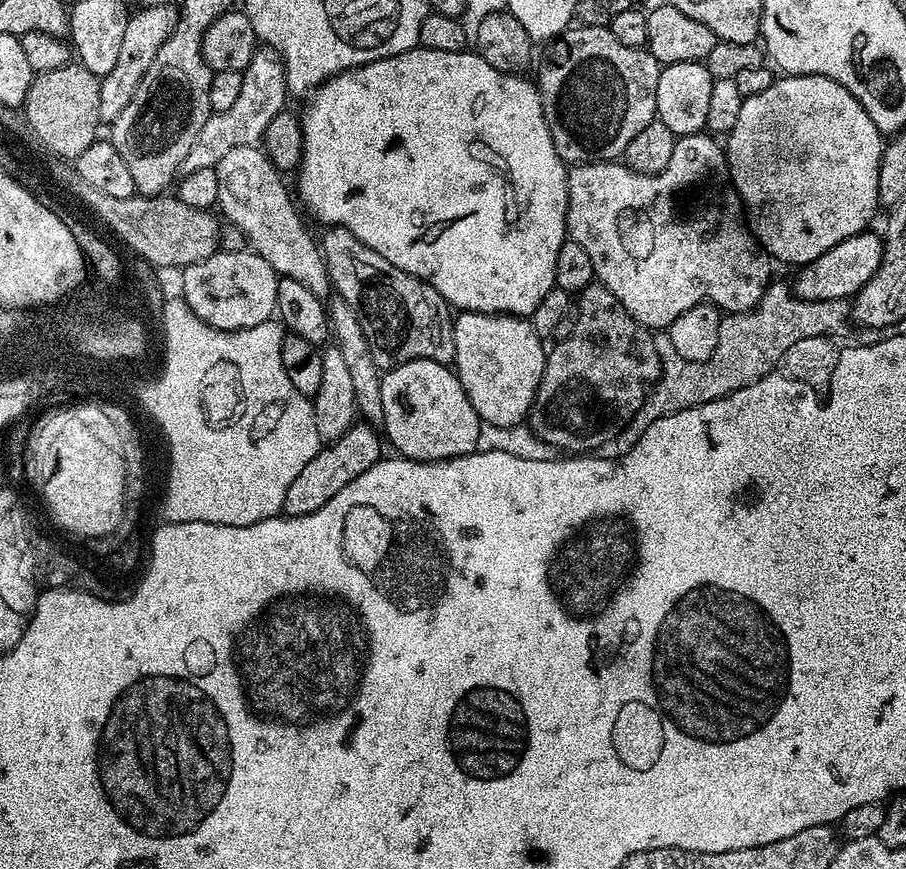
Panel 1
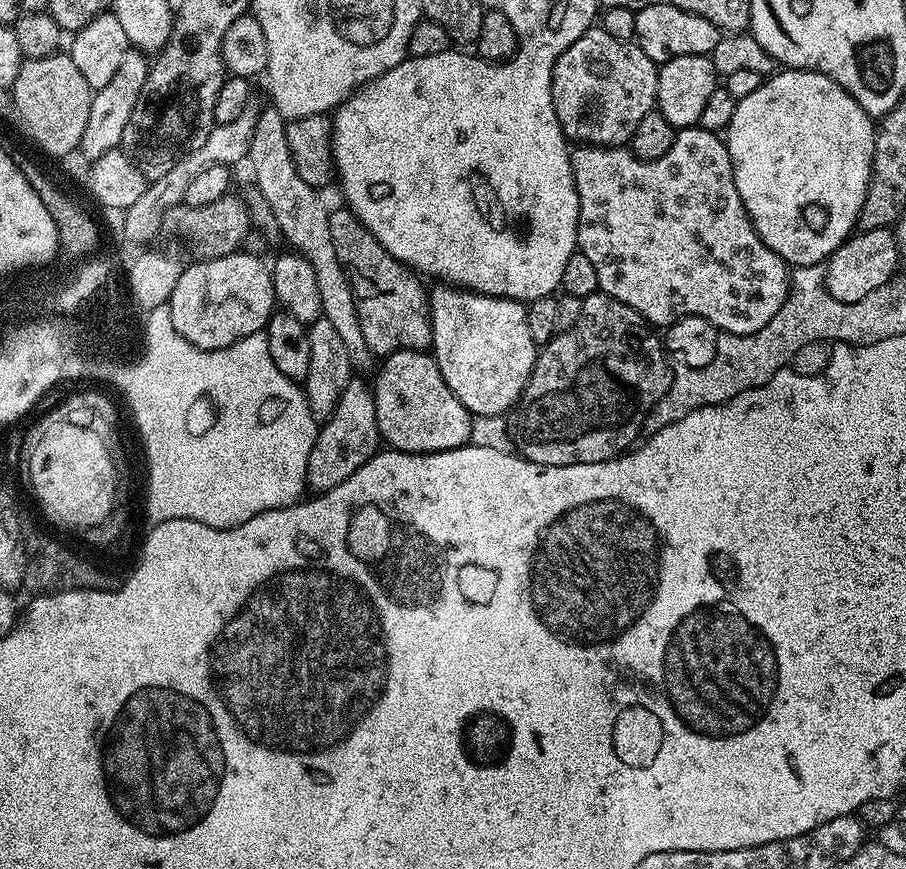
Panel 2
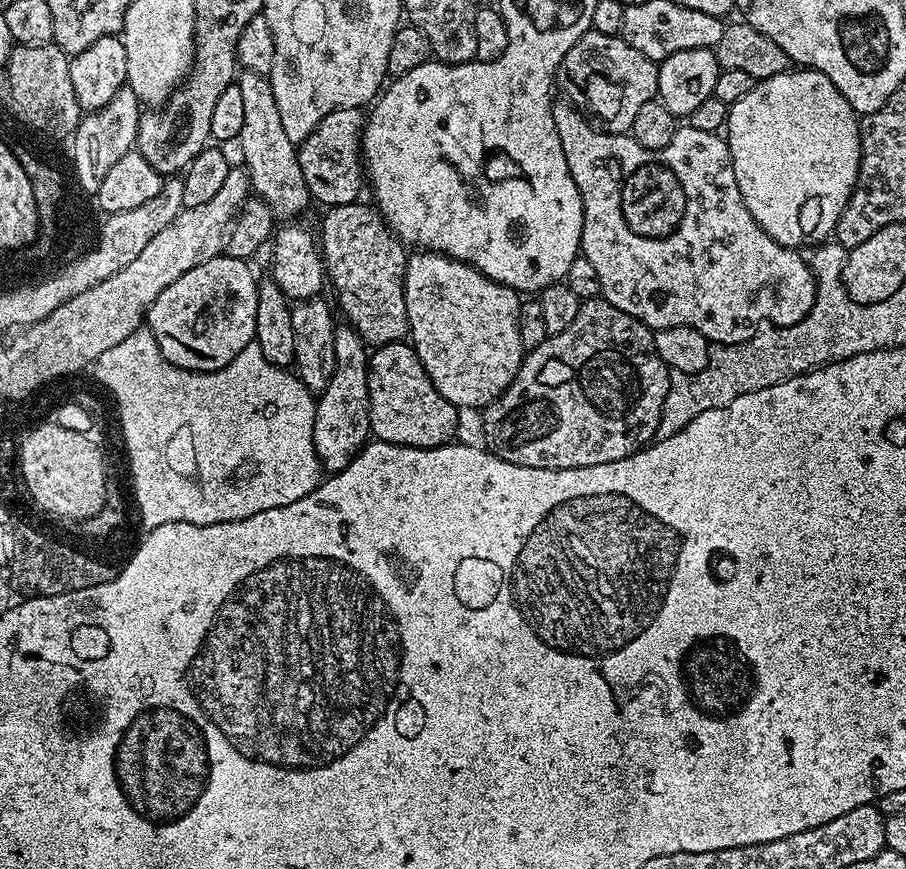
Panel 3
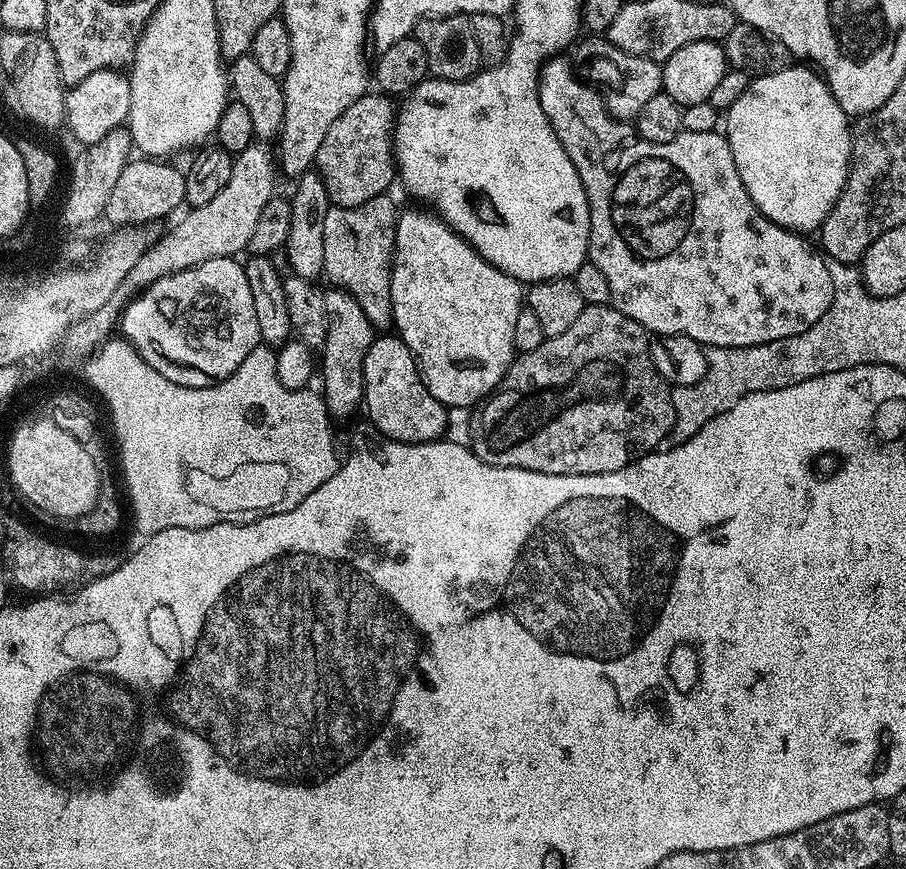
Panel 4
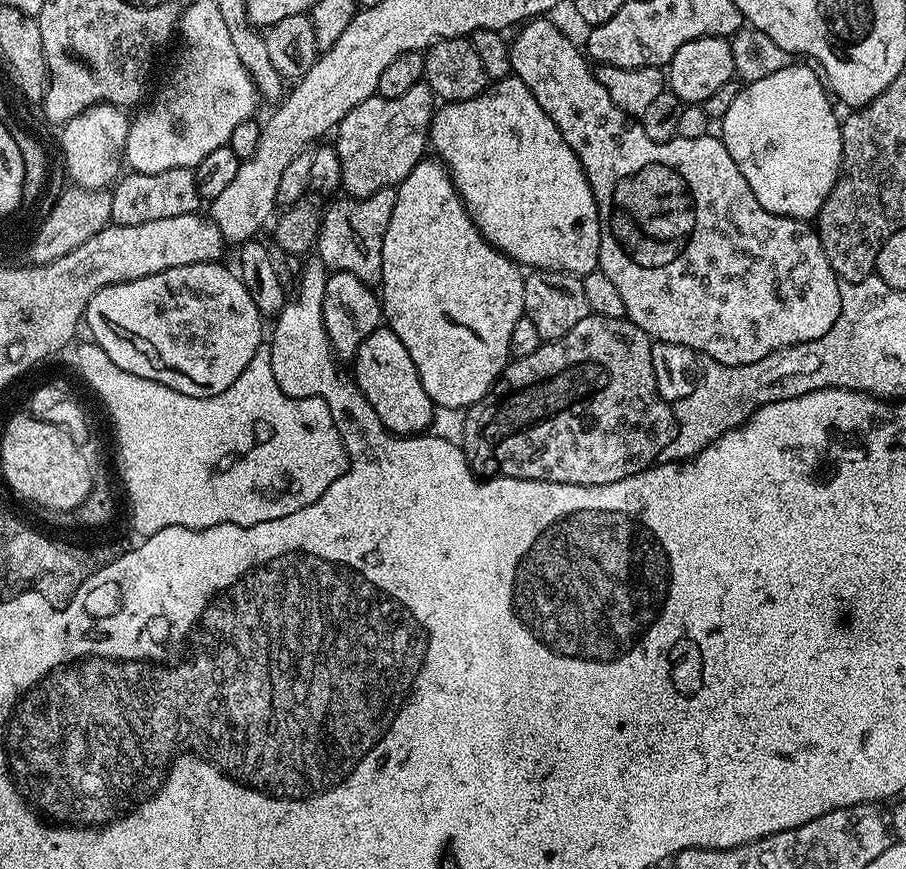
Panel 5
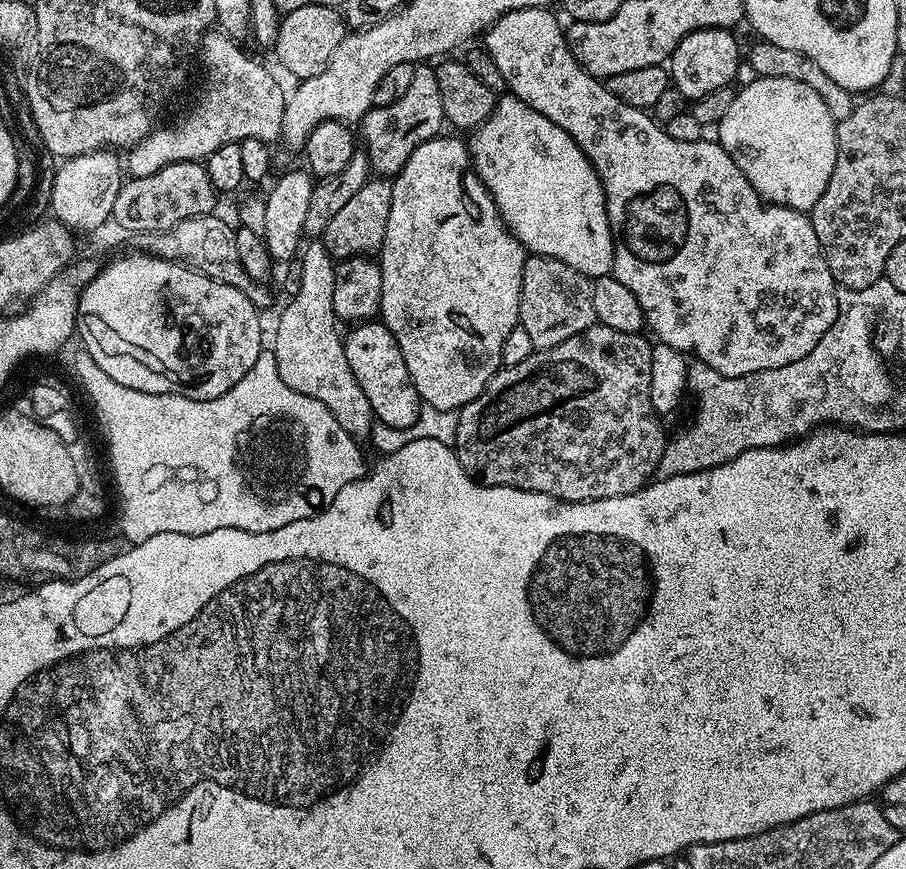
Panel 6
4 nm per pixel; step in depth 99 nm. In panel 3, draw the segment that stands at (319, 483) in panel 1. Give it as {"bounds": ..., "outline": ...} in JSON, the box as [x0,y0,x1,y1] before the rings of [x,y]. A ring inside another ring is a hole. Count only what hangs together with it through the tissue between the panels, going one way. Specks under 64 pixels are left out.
{"bounds":[314,326,372,474],"outline":[[[337,326],[334,330],[334,360],[336,369],[330,378],[330,386],[319,393],[316,400],[316,413],[314,414],[314,450],[320,459],[321,469],[331,474],[346,470],[350,462],[358,456],[365,444],[372,436],[372,423],[370,422],[370,394],[368,393],[368,357],[369,349],[363,338],[350,326]]]}

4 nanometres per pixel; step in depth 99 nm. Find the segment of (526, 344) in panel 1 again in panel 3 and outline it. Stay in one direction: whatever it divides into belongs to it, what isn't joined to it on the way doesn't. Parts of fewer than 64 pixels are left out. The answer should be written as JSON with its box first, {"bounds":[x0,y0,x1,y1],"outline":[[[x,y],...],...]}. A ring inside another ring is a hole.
{"bounds":[404,250,526,409],"outline":[[[416,250],[409,255],[404,267],[404,297],[410,343],[430,382],[434,382],[434,390],[438,390],[442,398],[457,408],[483,409],[492,400],[497,400],[510,382],[514,382],[514,374],[518,374],[526,355],[519,340],[521,293],[494,282],[460,260],[451,260],[440,252]]]}

